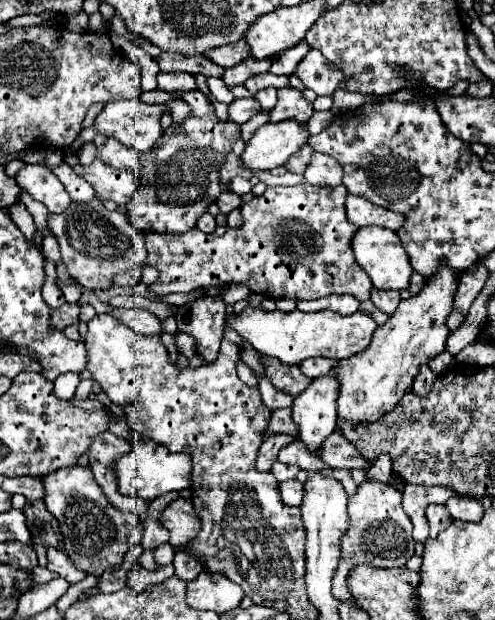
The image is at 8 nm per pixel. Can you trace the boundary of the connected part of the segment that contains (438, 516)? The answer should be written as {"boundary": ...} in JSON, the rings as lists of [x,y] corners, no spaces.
{"boundary":[[[428,505],[426,517],[430,523],[430,537],[436,537],[440,529],[446,529],[452,523],[452,517],[444,505]]]}

